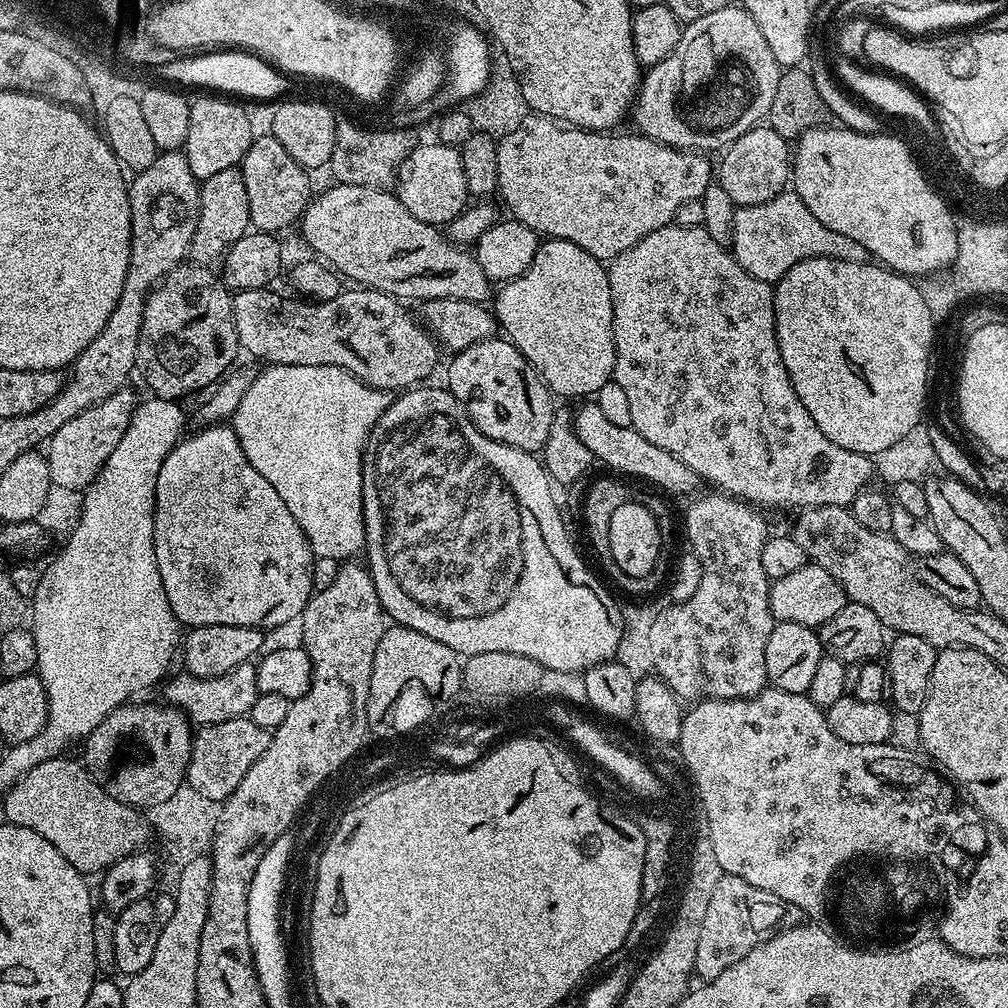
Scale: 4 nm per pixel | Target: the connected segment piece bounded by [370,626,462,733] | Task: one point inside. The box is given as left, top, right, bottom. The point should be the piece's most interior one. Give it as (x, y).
(404, 658)

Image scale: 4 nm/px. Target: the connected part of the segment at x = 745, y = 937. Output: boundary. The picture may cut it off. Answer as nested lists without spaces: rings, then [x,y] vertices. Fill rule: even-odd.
[[[725,875],[719,878],[706,904],[706,914],[699,923],[701,933],[695,940],[695,975],[707,982],[718,978],[724,970],[730,970],[734,962],[746,958],[750,950],[757,948],[769,934],[775,933],[785,923],[784,912],[786,905],[774,894],[758,890],[758,886],[750,886],[750,882],[742,878]]]

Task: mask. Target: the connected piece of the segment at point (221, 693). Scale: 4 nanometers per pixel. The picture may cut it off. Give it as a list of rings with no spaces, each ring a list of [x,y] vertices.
[[[252,662],[242,666],[234,666],[234,670],[226,670],[226,674],[218,674],[214,678],[179,675],[176,677],[173,675],[163,685],[163,688],[165,687],[163,699],[171,707],[180,709],[196,726],[230,722],[230,718],[247,716],[258,695],[256,691],[256,664]]]

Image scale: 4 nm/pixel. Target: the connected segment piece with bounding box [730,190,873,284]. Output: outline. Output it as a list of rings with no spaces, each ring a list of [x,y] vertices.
[[[792,190],[780,192],[770,198],[770,202],[737,207],[730,251],[747,273],[753,274],[759,281],[771,284],[775,284],[806,258],[825,256],[838,261],[863,264],[873,259],[870,250],[866,250],[862,242],[854,242],[854,238],[846,238],[846,234],[838,234],[838,230],[822,226],[822,222],[818,222],[818,218],[810,214],[810,206],[806,206],[806,202],[802,202],[802,198]]]

